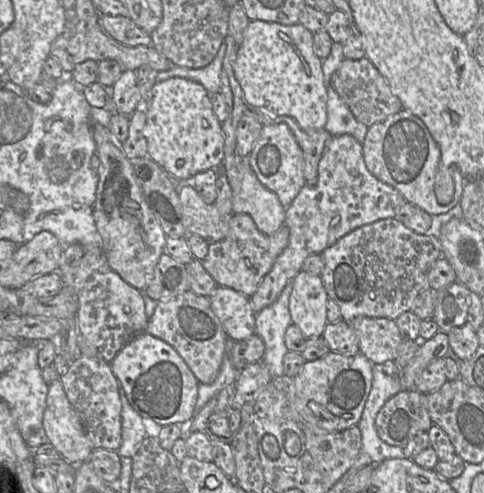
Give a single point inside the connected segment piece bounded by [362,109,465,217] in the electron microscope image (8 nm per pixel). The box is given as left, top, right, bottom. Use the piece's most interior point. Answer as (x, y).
(399, 151)

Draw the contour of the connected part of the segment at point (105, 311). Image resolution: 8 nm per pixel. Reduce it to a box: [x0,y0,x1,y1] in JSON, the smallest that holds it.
[78,272,147,363]

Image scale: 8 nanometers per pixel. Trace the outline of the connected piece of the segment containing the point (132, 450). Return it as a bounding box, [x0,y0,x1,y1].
[117,379,146,458]

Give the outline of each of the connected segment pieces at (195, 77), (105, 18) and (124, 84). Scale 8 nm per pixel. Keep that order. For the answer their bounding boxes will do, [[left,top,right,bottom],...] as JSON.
[[154,41,226,95],[98,14,152,45],[112,70,141,116]]

